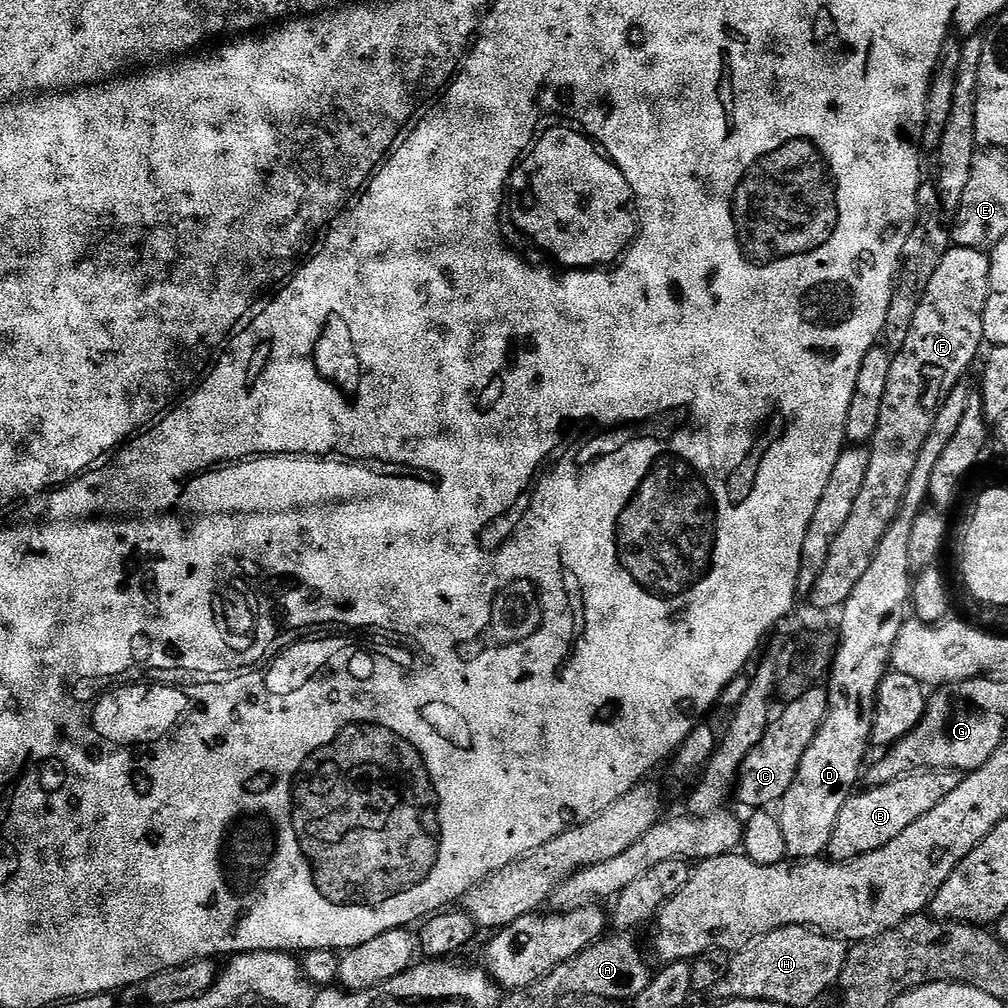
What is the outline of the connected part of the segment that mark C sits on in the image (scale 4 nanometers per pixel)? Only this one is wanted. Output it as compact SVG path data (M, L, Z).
M805 687L784 708L784 713L777 715L766 730L766 738L746 754L746 762L742 762L740 773L734 789L735 799L740 799L748 810L768 810L779 805L780 799L790 790L794 778L798 774L798 766L802 766L802 758L806 750L810 750L810 742L818 734L822 722L828 713L828 690Z

